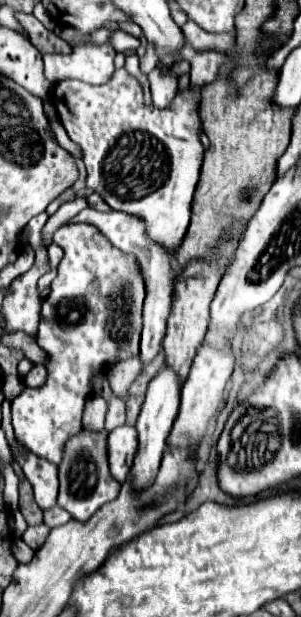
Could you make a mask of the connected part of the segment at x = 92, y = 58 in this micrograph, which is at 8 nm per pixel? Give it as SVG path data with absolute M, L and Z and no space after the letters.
M80 44L68 56L46 54L44 78L52 84L76 78L86 84L106 84L114 72L114 50L108 44Z

